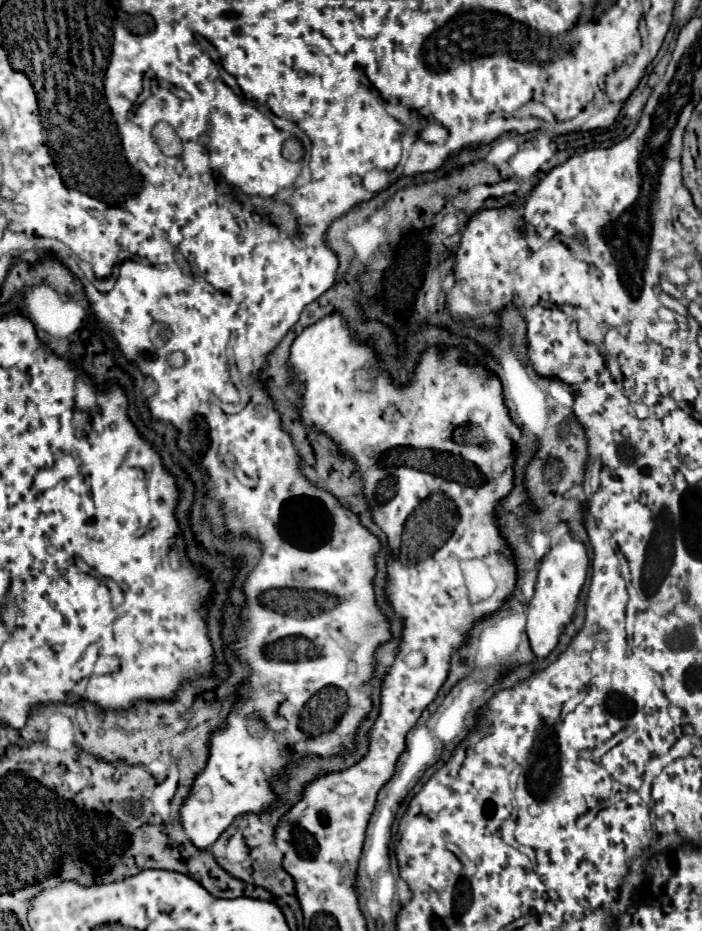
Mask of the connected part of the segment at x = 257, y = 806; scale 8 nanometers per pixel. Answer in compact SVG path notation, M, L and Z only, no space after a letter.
M230 714L228 726L212 734L208 764L196 778L194 790L180 810L180 822L188 838L198 848L208 848L234 822L236 816L270 812L272 806L280 802L280 796L274 790L274 780L288 778L290 766L286 752L290 752L290 746L282 752L272 752L270 736L250 734L250 730L246 730L246 716Z

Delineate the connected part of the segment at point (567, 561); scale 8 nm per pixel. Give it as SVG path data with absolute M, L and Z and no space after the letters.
M560 522L552 532L552 546L548 554L538 564L534 596L526 606L526 616L528 616L526 634L536 658L546 658L558 646L564 628L574 620L576 602L586 582L588 564L590 560L588 560L586 546L580 540L572 538L570 526L566 522Z

